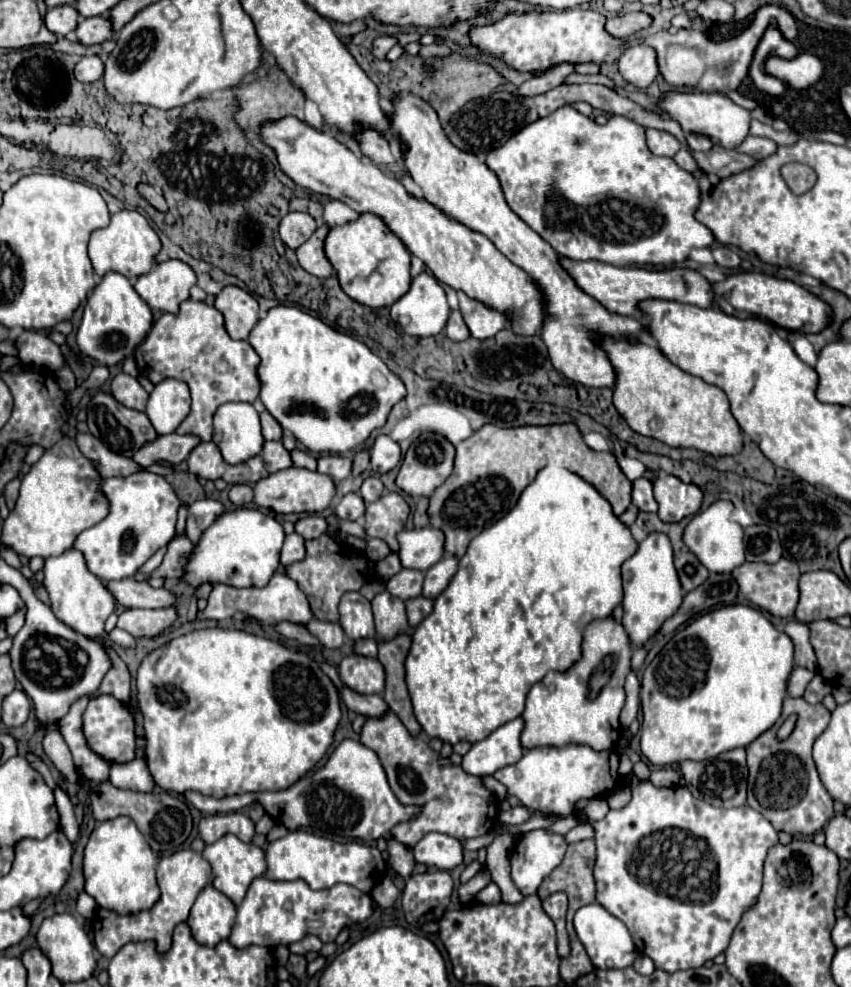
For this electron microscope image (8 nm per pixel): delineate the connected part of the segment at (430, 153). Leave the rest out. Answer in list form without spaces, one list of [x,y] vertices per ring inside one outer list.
[[[394,95],[392,105],[394,113],[388,113],[388,131],[394,139],[400,141],[404,167],[422,187],[424,199],[472,231],[486,235],[500,253],[504,253],[514,265],[522,267],[532,279],[540,283],[548,313],[542,327],[542,339],[548,347],[554,369],[570,381],[582,383],[586,387],[612,387],[614,369],[606,353],[592,343],[590,335],[592,331],[600,331],[612,337],[636,339],[644,331],[642,323],[632,317],[608,313],[598,301],[574,285],[568,273],[558,265],[558,255],[554,249],[508,207],[494,171],[490,171],[490,167],[486,167],[486,163],[482,163],[476,155],[470,155],[450,143],[440,125],[438,113],[430,107],[430,103],[418,99],[418,95]]]

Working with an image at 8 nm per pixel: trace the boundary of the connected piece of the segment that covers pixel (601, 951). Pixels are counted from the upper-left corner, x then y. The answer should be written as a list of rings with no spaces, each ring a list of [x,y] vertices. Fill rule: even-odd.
[[[592,903],[592,905],[580,907],[574,915],[574,927],[576,927],[578,939],[582,941],[595,968],[602,970],[626,969],[634,963],[638,953],[636,953],[634,941],[626,929],[626,925],[620,919],[616,919],[614,915],[610,915],[602,905]]]

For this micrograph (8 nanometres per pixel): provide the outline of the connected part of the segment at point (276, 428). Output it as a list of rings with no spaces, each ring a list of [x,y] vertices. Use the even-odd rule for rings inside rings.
[[[260,399],[254,401],[254,407],[260,411],[260,421],[262,421],[262,435],[264,435],[264,439],[280,441],[280,439],[282,439],[282,427],[280,427],[280,423],[264,409],[264,405],[262,405]]]

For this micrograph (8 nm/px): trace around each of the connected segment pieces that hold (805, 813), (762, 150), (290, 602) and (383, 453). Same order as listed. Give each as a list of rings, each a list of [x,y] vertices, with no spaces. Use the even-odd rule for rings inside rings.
[[[786,697],[780,719],[746,747],[748,769],[750,769],[748,805],[754,807],[758,813],[762,813],[776,829],[782,829],[790,835],[794,833],[814,835],[834,815],[832,797],[824,789],[812,759],[812,743],[828,727],[828,723],[830,723],[830,711],[822,703],[810,705],[802,697]],[[790,715],[798,717],[796,727],[790,733],[790,737],[780,741],[776,737],[776,731]]]
[[[748,135],[736,149],[746,153],[746,155],[752,155],[754,159],[764,159],[776,151],[776,143],[772,139],[766,139],[766,137]]]
[[[274,573],[270,583],[266,587],[262,587],[262,589],[256,589],[256,587],[236,589],[236,587],[230,587],[230,585],[214,585],[214,589],[212,589],[212,593],[208,597],[208,607],[204,611],[198,611],[196,619],[198,621],[206,621],[206,619],[222,621],[222,619],[232,617],[236,611],[242,611],[248,617],[254,617],[254,619],[258,619],[258,621],[262,621],[266,625],[278,625],[282,621],[306,625],[314,617],[312,611],[310,611],[306,595],[284,573]],[[264,619],[270,619],[270,621],[264,621]]]
[[[388,435],[376,437],[370,455],[372,455],[372,471],[378,475],[388,473],[390,469],[394,469],[400,463],[400,447]]]

